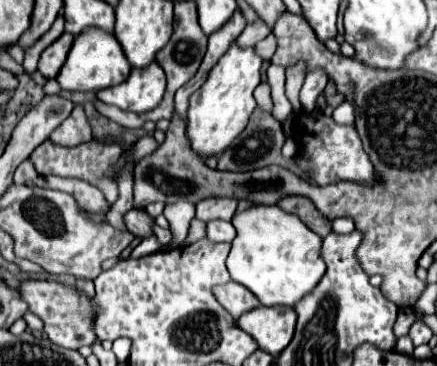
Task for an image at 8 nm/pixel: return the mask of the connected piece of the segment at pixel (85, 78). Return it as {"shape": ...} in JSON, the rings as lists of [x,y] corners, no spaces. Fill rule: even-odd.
{"shape":[[[90,29],[84,33],[84,37],[76,37],[74,45],[68,53],[66,63],[62,65],[56,81],[64,91],[102,91],[114,85],[120,85],[130,75],[132,65],[128,65],[128,59],[124,57],[124,51],[120,49],[120,43],[114,39],[112,33],[100,33],[100,29]]]}

